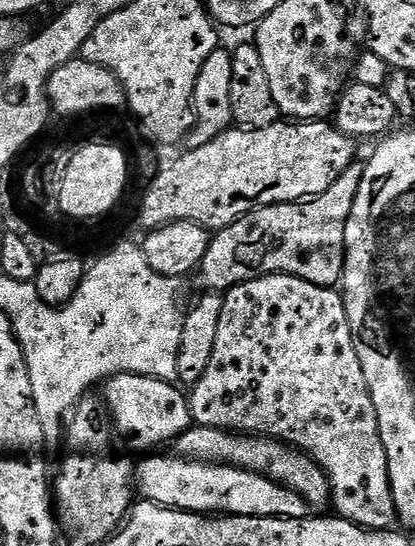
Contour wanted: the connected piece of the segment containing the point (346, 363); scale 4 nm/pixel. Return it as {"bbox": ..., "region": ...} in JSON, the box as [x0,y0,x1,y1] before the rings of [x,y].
{"bbox":[189,274,396,530],"region":[[[282,274],[256,276],[253,280],[237,285],[236,288],[228,288],[223,296],[217,338],[213,341],[213,358],[204,376],[201,377],[201,382],[197,382],[190,389],[189,399],[192,421],[200,428],[221,428],[224,432],[232,434],[258,434],[260,437],[278,440],[300,452],[310,454],[315,463],[327,474],[327,483],[331,486],[331,504],[342,519],[368,530],[387,530],[396,523],[387,455],[385,446],[381,442],[381,430],[377,426],[377,410],[373,410],[373,398],[365,382],[365,370],[361,370],[361,358],[357,358],[357,346],[353,338],[353,330],[349,326],[349,314],[345,314],[345,302],[335,288],[322,288],[296,276]]]}

